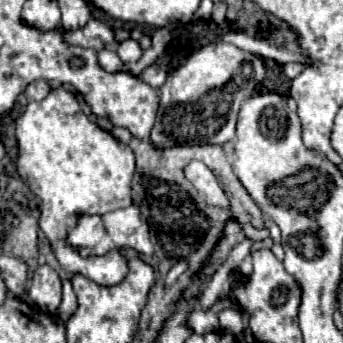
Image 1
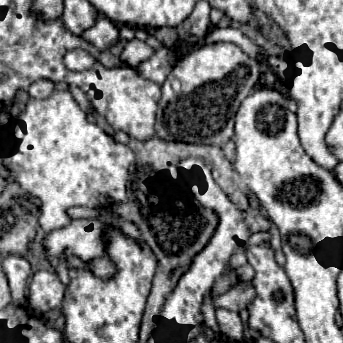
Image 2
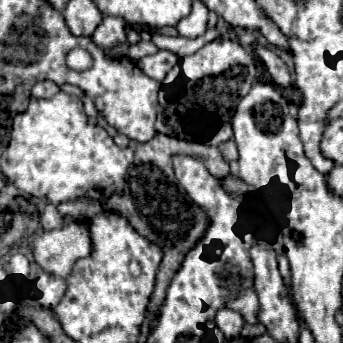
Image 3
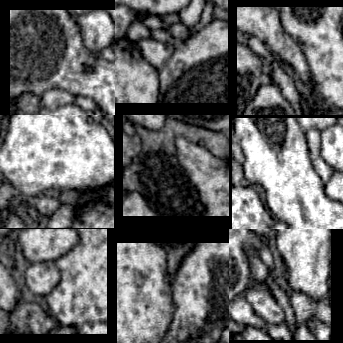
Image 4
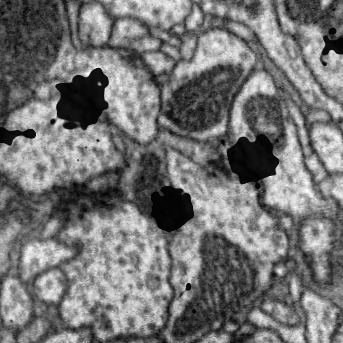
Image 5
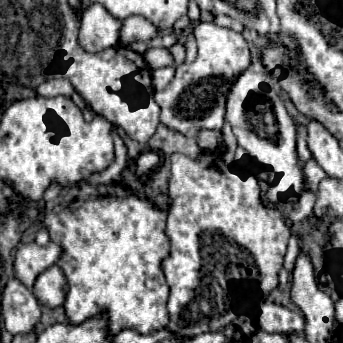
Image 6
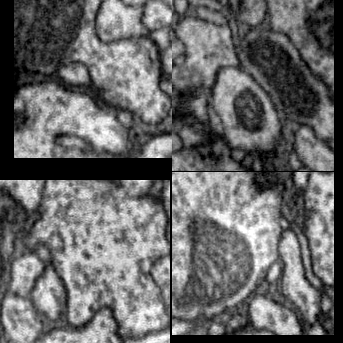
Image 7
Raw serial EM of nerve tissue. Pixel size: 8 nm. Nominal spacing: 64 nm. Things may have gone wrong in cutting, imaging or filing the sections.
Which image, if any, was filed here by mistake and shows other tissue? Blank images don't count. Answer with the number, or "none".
none

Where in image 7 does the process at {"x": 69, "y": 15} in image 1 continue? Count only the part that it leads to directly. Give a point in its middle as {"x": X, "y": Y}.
{"x": 116, "y": 22}

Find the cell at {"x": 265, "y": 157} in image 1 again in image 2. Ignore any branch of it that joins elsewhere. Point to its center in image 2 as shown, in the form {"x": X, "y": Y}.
{"x": 313, "y": 218}

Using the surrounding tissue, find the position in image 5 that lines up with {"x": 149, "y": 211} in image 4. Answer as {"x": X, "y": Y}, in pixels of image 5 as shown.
{"x": 140, "y": 224}

